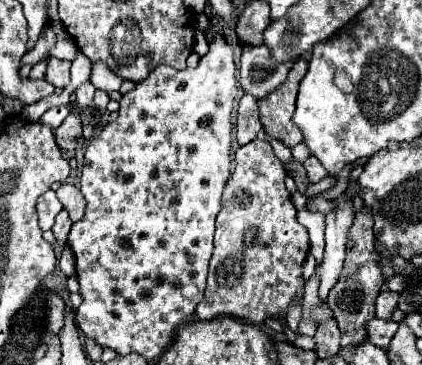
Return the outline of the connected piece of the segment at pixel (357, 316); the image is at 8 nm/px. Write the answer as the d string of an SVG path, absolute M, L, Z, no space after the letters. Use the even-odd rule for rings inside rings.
M362 208L354 216L354 224L348 230L348 240L346 240L346 260L344 260L344 270L342 276L338 278L338 284L330 290L330 296L326 304L334 312L334 320L338 322L338 328L342 332L342 342L340 346L358 346L362 344L368 334L366 334L366 324L374 318L374 302L380 294L380 286L384 284L382 268L380 268L380 258L374 248L374 232L372 232L372 214L370 208Z

